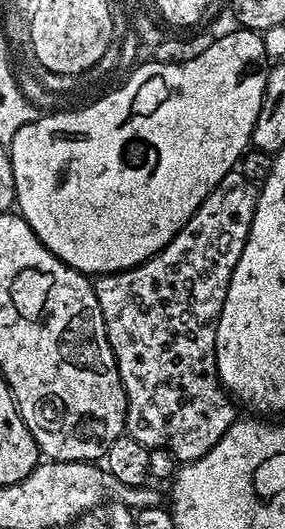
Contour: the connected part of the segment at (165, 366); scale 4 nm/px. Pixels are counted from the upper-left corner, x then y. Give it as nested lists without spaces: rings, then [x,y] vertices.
[[[239,171],[226,174],[210,191],[210,195],[194,211],[194,215],[174,235],[174,239],[161,253],[155,253],[149,261],[143,261],[133,269],[124,269],[120,273],[105,273],[95,278],[94,284],[98,295],[98,307],[102,307],[102,319],[106,323],[106,335],[110,339],[110,347],[114,351],[114,359],[118,363],[118,375],[122,379],[122,387],[126,391],[128,400],[128,414],[126,415],[127,436],[138,439],[150,451],[153,449],[165,449],[177,462],[187,463],[204,457],[226,435],[226,431],[238,419],[237,406],[230,396],[224,384],[220,382],[218,367],[216,366],[216,324],[222,311],[222,303],[226,303],[226,291],[230,287],[230,275],[234,275],[234,267],[238,267],[238,259],[242,255],[242,247],[246,247],[250,227],[256,210],[258,196],[257,182],[246,179],[246,175]]]

